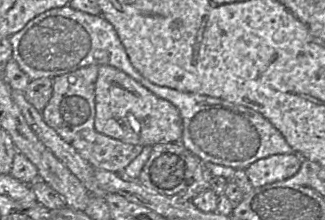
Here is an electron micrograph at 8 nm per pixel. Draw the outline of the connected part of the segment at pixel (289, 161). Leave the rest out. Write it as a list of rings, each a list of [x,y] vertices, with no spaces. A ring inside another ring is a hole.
[[[296,153],[276,154],[255,161],[245,169],[245,172],[252,186],[258,188],[294,176],[303,160]]]

